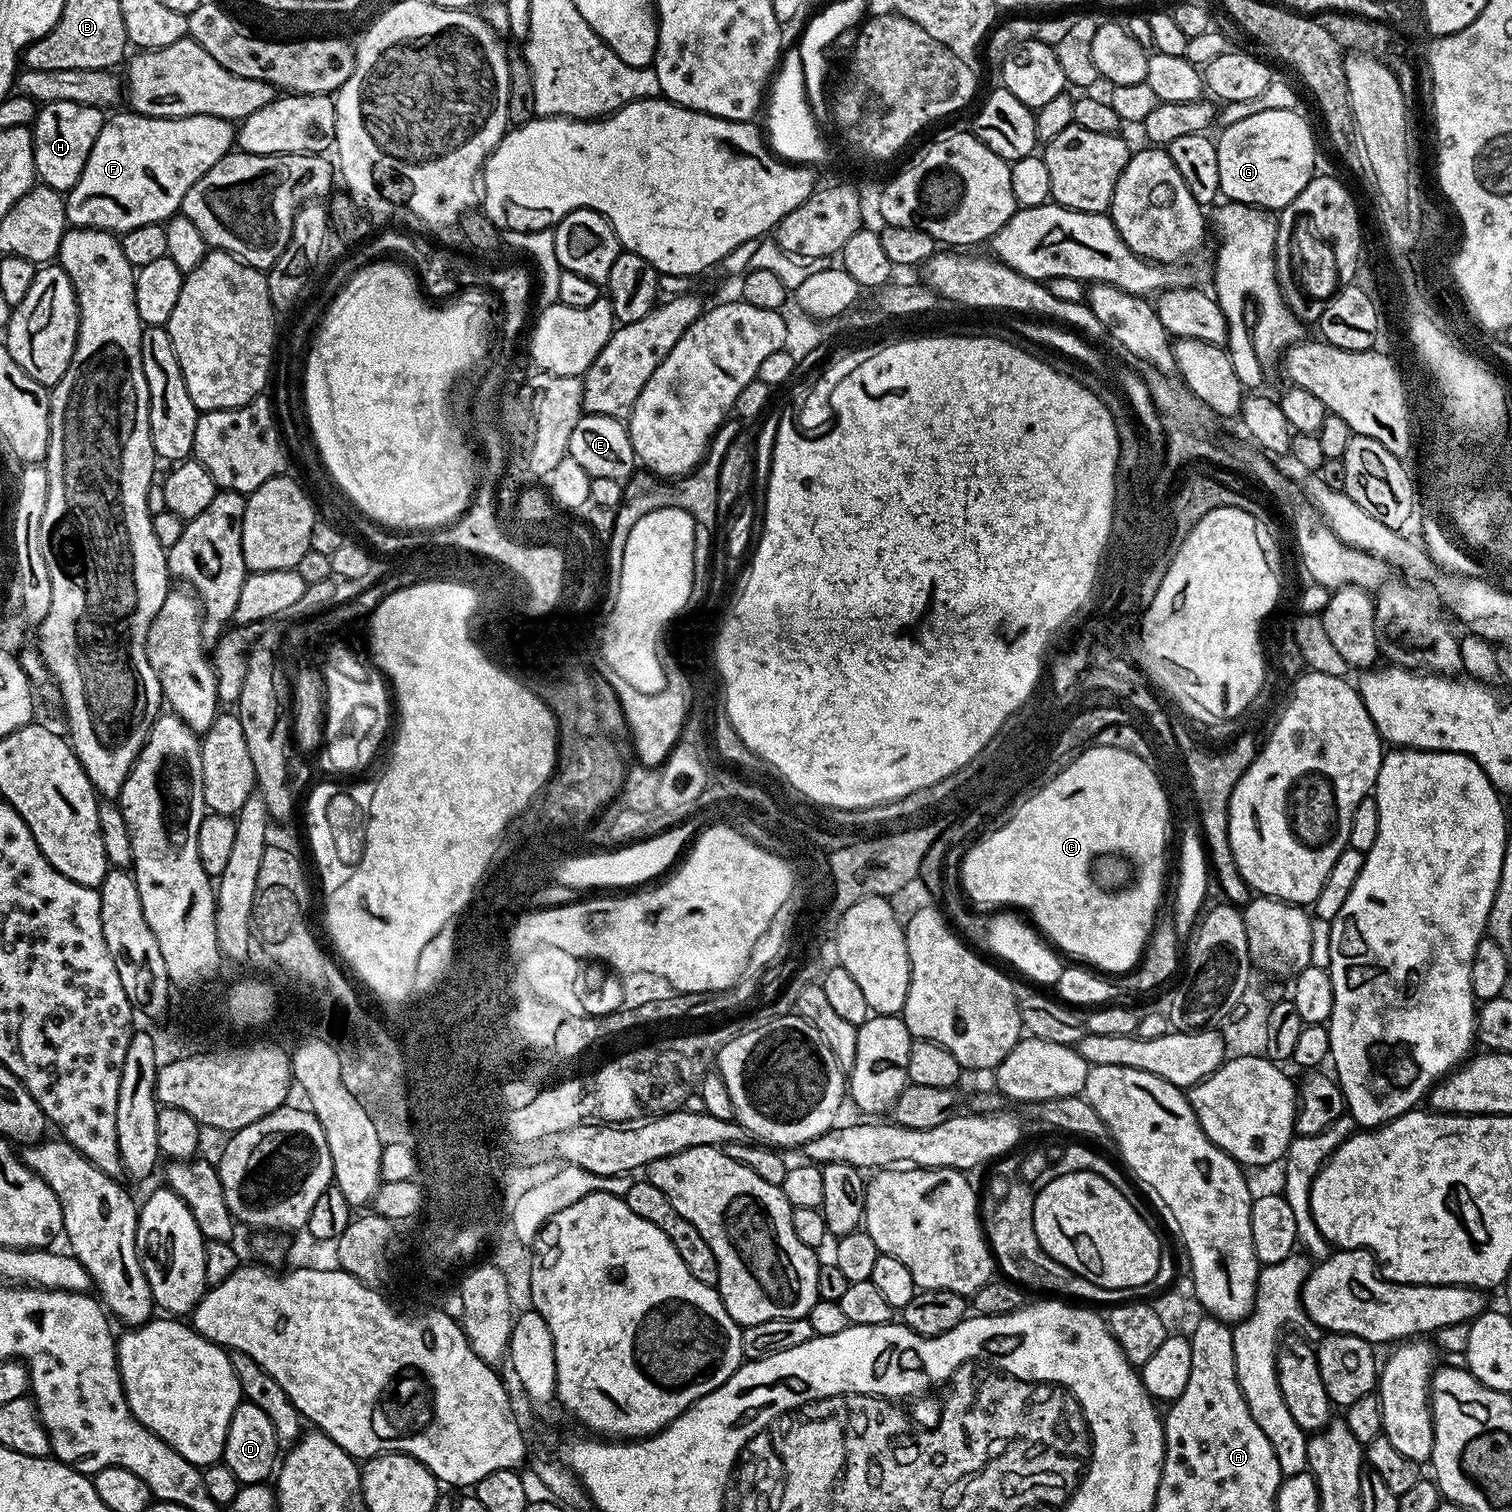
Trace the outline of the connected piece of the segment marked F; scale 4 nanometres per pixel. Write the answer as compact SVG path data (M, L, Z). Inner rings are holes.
M131 110L123 111L105 119L78 182L66 193L66 214L73 228L101 228L103 232L123 234L138 226L167 221L169 216L180 212L186 190L190 190L210 166L233 151L236 144L237 125L226 118L214 118L210 114L139 116Z

